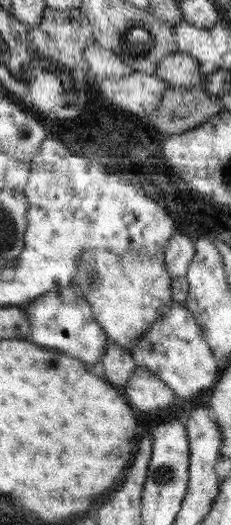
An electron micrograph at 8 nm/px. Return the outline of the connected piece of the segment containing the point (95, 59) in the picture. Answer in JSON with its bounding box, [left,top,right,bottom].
[83,42,135,77]

